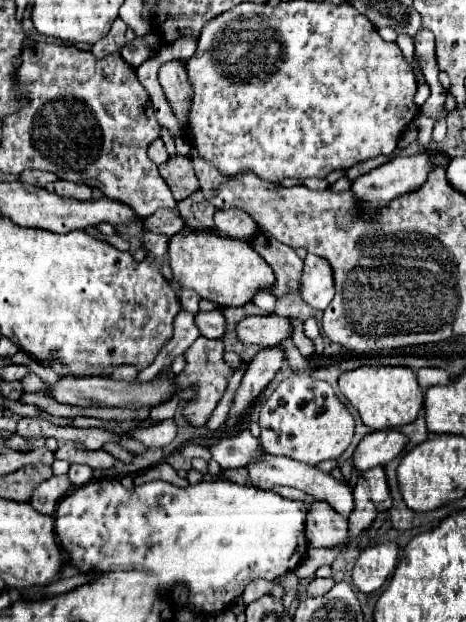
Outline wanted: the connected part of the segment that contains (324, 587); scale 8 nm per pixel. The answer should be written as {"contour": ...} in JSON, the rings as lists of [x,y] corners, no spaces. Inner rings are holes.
{"contour":[[[315,578],[307,588],[305,588],[305,592],[301,592],[301,596],[299,598],[309,598],[309,596],[323,596],[331,586],[333,586],[335,582],[331,580],[331,578]]]}

